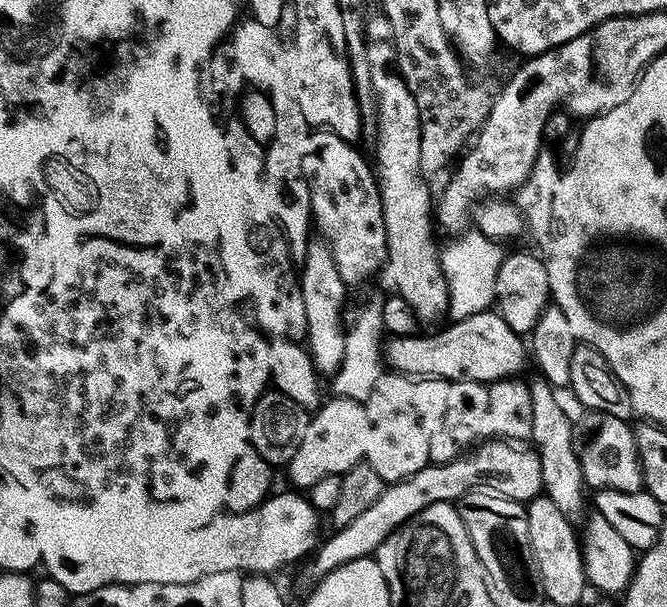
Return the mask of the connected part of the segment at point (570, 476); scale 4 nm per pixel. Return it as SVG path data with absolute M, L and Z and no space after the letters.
M536 378L536 381L528 384L528 389L534 406L534 422L530 440L542 462L543 491L552 499L554 506L558 506L558 510L575 514L584 504L586 485L582 466L578 462L578 456L572 445L573 421L568 421L563 406L556 401L557 393L547 380Z

